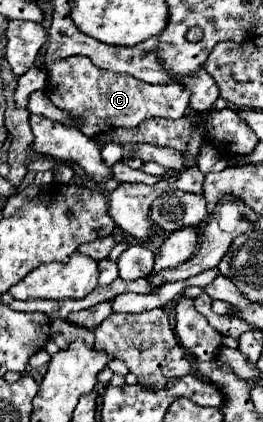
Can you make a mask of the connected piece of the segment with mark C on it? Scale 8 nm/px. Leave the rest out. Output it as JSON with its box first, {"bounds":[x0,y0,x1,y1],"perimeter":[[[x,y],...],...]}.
{"bounds":[46,56,190,138],"perimeter":[[[70,56],[58,62],[48,64],[48,84],[46,96],[54,106],[72,112],[72,116],[80,116],[84,120],[84,128],[80,128],[86,136],[94,138],[100,132],[108,132],[112,128],[136,128],[146,118],[182,118],[190,106],[190,92],[184,84],[146,84],[128,74],[116,74],[94,66],[86,56]]]}

